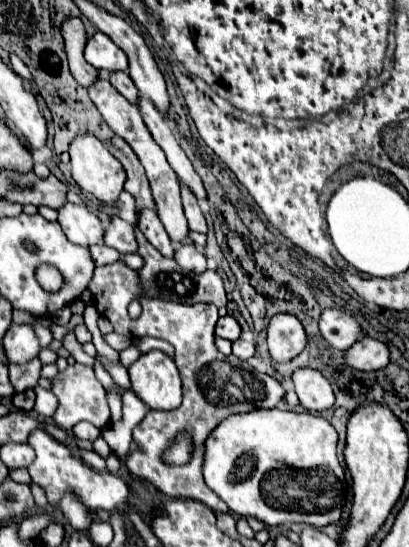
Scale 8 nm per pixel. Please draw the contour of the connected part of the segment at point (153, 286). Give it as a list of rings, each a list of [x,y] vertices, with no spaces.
[[[136,228],[136,238],[138,238],[138,244],[140,244],[138,254],[144,256],[144,266],[138,270],[138,274],[142,278],[142,286],[148,290],[148,294],[152,294],[152,298],[164,298],[164,300],[184,302],[184,304],[212,302],[218,308],[222,308],[222,306],[228,304],[226,290],[224,290],[224,282],[222,282],[218,270],[206,270],[202,274],[188,272],[180,264],[176,264],[172,258],[166,258],[156,248],[152,248],[150,242],[138,232],[138,228]]]

